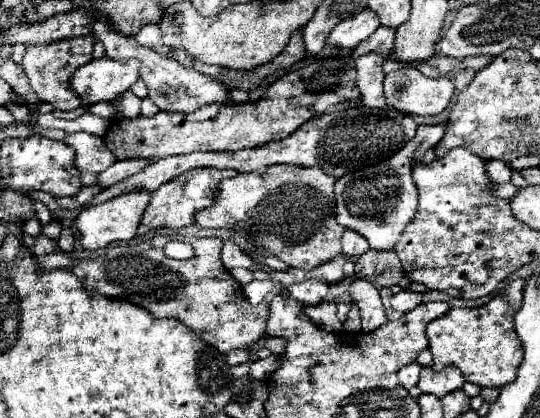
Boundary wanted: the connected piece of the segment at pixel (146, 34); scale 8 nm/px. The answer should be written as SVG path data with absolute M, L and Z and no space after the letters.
M148 24L148 26L142 26L140 32L136 36L132 36L140 46L148 46L152 48L152 42L160 42L162 36L160 36L160 28L156 24Z

